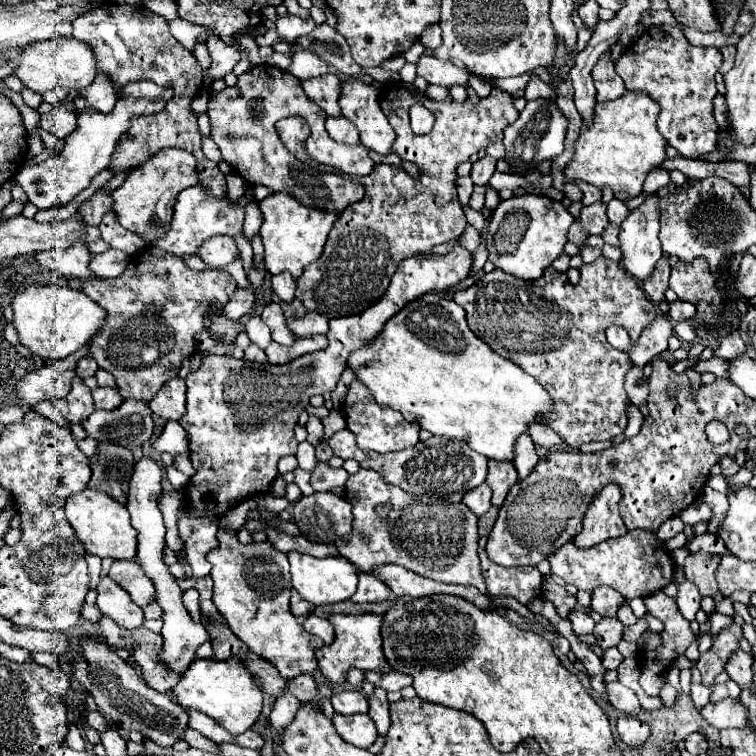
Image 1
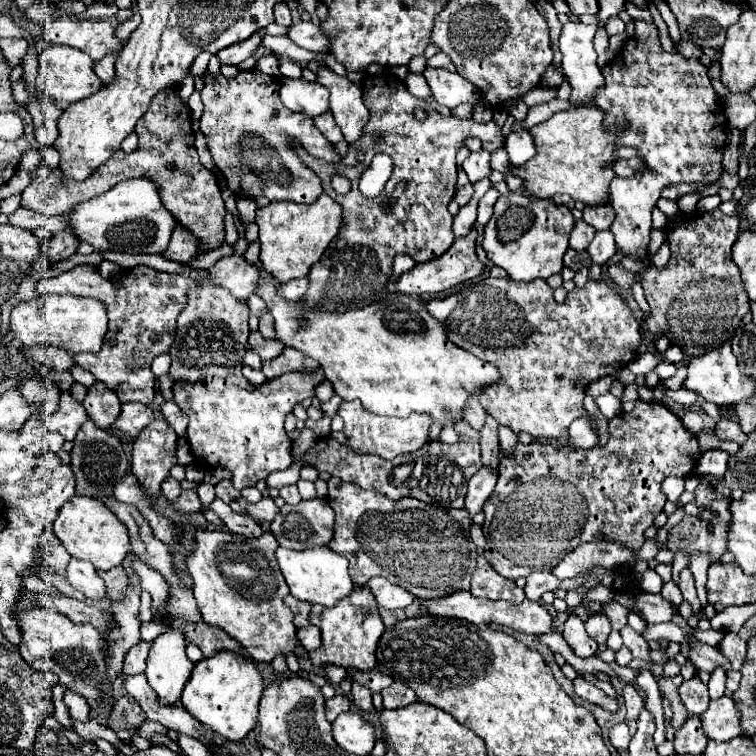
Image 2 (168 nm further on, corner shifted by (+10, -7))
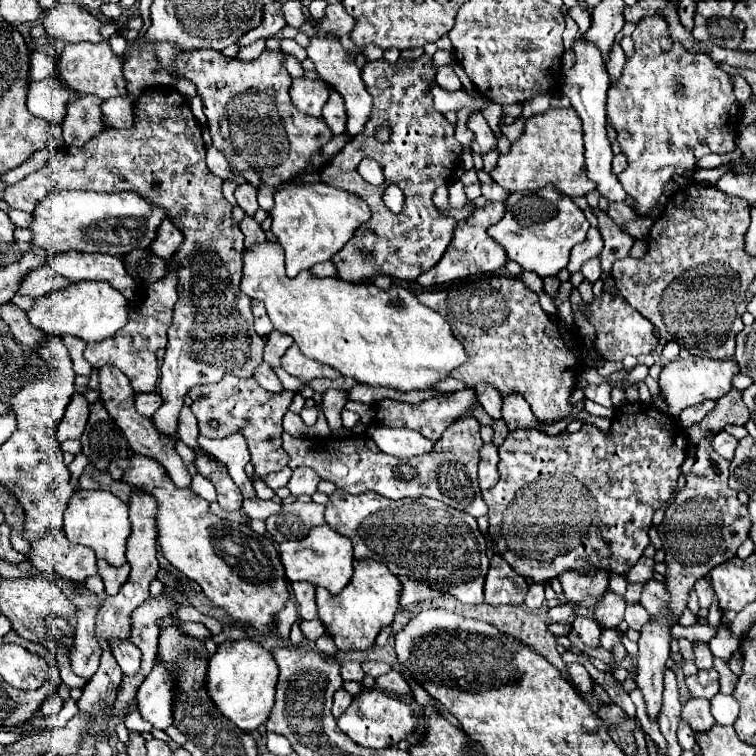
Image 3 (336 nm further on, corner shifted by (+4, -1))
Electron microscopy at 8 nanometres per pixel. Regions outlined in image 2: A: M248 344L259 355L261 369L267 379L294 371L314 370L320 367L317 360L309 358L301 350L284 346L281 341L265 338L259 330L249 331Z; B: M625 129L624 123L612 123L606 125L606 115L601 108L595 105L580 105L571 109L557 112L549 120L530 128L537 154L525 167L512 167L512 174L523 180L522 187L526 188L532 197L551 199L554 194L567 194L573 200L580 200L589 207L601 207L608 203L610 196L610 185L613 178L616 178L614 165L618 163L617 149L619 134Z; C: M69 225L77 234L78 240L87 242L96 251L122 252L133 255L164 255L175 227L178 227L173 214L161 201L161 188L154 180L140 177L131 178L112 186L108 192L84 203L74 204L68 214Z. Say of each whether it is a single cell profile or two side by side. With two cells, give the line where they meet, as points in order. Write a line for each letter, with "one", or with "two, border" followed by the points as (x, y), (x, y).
A: two, border (284, 346), (278, 355), (262, 362)
B: one
C: one

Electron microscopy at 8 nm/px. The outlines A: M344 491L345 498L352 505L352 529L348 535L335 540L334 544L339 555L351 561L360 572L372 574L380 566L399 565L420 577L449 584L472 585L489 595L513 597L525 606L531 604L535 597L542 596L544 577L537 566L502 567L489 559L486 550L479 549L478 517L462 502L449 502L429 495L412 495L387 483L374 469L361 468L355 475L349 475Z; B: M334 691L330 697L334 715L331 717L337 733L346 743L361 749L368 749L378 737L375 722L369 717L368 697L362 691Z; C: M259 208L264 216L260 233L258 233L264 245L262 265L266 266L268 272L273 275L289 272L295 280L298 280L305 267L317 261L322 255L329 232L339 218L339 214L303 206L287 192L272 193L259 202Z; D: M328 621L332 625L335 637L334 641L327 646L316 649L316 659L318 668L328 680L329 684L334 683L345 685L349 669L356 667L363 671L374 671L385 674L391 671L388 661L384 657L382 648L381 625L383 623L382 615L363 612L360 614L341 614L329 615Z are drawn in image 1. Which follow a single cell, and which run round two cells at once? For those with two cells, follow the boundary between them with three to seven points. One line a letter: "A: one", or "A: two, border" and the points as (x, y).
A: two, border (479, 549), (477, 555), (486, 591)
B: two, border (335, 713), (351, 714), (367, 714)
C: one
D: one

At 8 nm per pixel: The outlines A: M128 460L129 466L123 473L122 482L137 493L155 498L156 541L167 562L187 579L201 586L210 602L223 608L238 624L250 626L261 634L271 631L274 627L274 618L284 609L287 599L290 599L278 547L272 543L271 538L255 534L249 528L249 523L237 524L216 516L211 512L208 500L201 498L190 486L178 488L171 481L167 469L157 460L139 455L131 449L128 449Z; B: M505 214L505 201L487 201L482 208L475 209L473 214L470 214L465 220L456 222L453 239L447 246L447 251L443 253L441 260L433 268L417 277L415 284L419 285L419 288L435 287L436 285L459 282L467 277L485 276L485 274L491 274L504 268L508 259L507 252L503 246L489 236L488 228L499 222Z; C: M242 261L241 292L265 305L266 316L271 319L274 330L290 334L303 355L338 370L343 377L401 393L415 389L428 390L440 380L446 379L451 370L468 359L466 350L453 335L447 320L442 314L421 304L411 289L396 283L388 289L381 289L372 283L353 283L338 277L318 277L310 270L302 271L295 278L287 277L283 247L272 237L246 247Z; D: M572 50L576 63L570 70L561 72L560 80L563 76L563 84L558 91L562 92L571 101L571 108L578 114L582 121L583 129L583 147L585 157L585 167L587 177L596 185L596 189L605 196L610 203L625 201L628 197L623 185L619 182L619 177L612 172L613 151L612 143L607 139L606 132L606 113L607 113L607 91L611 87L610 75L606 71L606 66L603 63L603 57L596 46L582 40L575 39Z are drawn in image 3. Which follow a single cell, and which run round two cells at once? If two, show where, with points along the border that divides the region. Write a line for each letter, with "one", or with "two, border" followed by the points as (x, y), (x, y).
A: one
B: one
C: one
D: one

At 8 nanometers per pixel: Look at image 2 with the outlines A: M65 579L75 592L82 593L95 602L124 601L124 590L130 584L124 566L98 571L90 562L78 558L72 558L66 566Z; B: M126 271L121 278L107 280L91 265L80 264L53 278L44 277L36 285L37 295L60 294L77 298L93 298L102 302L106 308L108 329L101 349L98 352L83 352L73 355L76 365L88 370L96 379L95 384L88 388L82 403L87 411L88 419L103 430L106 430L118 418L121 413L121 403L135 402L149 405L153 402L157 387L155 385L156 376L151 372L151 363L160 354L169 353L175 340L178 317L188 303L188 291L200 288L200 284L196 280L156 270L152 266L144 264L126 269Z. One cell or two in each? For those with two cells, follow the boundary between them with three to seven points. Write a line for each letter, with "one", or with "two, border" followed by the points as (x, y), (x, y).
A: two, border (98, 571), (98, 575), (103, 580), (108, 597), (111, 600)
B: two, border (96, 381), (99, 380), (108, 387), (121, 402)

